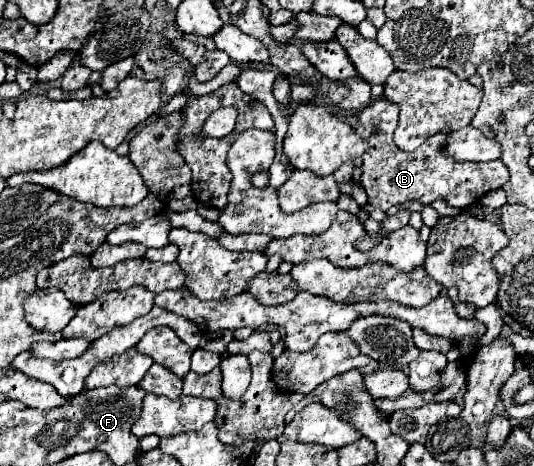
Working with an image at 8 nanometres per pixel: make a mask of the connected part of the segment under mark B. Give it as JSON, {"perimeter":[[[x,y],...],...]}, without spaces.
{"perimeter":[[[378,98],[372,106],[364,108],[358,114],[358,126],[356,126],[356,134],[368,142],[368,152],[364,158],[364,168],[362,168],[362,186],[368,194],[368,204],[374,208],[380,208],[382,212],[386,212],[388,208],[396,206],[396,204],[404,204],[408,200],[416,200],[420,204],[432,204],[436,198],[442,198],[446,204],[456,206],[456,208],[468,208],[472,204],[476,204],[486,192],[502,188],[504,182],[508,180],[508,170],[500,160],[494,162],[456,162],[448,156],[442,154],[442,140],[446,138],[444,134],[436,134],[430,140],[426,140],[426,144],[422,144],[420,148],[416,148],[414,152],[402,152],[394,142],[392,142],[392,134],[396,130],[398,124],[398,106],[392,104],[386,98]]]}

